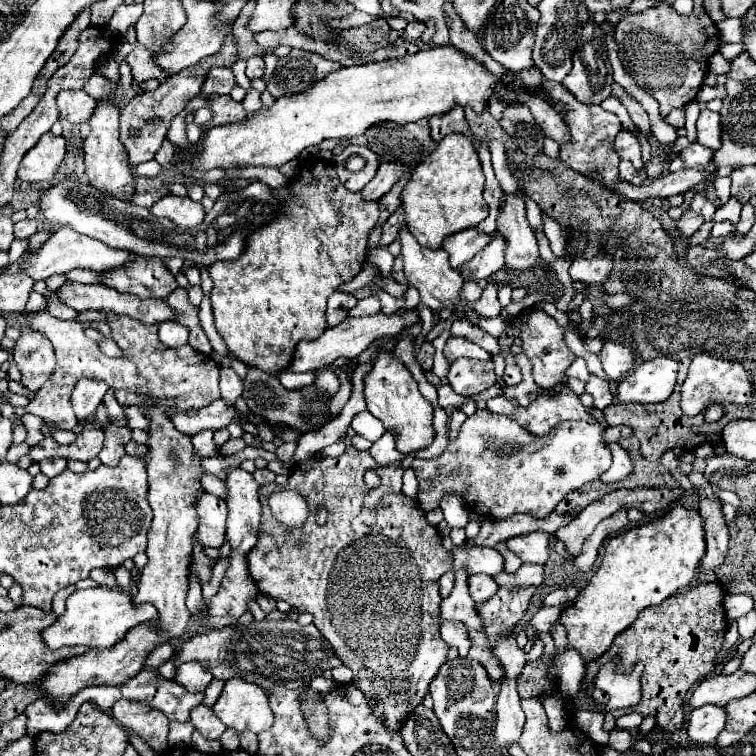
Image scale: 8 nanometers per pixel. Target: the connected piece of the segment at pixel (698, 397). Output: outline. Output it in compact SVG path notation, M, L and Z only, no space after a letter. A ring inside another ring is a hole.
M698 354L692 358L688 376L680 390L680 408L686 412L686 416L696 416L710 404L748 404L752 396L752 386L748 372L738 362L728 362L710 354Z

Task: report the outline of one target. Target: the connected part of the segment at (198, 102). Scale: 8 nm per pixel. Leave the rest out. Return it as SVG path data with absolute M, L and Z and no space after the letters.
M210 68L206 74L206 80L202 84L202 90L196 98L192 98L188 102L188 112L194 112L198 108L208 108L210 100L214 100L212 96L220 96L220 94L230 94L230 90L236 86L234 74L226 68Z

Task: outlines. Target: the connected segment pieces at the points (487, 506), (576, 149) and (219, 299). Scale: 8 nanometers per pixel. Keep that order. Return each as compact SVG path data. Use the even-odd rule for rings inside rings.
M476 410L462 424L458 438L450 440L446 450L438 458L412 460L412 470L416 472L420 484L416 494L418 510L422 512L422 516L426 516L428 512L440 508L444 496L454 494L466 500L468 506L484 518L508 518L512 514L530 514L536 518L548 516L550 512L554 512L562 496L584 486L586 482L600 478L600 474L610 468L610 452L606 450L602 432L604 426L600 424L562 422L554 426L546 436L534 436L530 432L524 432L520 424L506 416L494 414L490 410Z
M542 78L542 90L548 94L548 98L556 104L562 104L566 110L562 112L568 128L570 128L570 140L566 140L566 144L560 144L560 158L562 162L576 170L576 172L586 172L586 174L596 174L596 178L600 178L604 184L612 184L614 180L618 180L618 164L620 158L614 152L614 138L620 132L620 120L616 114L602 110L600 106L584 106L580 104L564 84L554 84L546 78Z
M300 172L286 186L272 190L278 200L276 216L250 232L246 248L238 260L220 260L210 266L214 288L210 292L216 330L224 338L230 354L248 366L268 374L278 374L292 360L300 340L314 340L326 330L326 300L342 282L354 278L366 262L368 230L378 222L378 202L362 200L362 194L348 192L336 172Z

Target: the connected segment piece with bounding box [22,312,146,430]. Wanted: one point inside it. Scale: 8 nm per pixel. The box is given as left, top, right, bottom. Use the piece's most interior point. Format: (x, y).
(77, 356)

